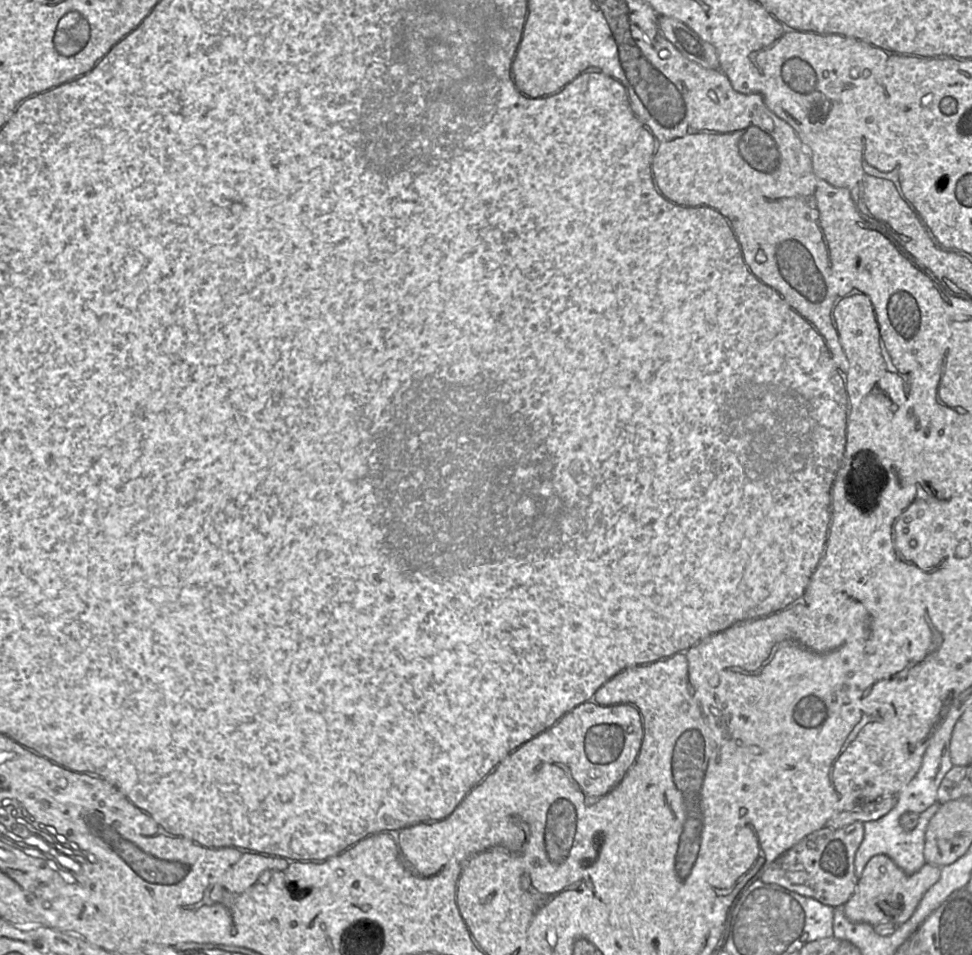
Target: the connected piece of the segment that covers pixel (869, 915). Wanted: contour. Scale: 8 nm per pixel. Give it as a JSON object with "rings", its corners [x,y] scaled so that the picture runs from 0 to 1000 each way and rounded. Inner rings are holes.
{"rings":[[[900,895],[890,906],[880,933],[867,948],[868,957],[877,965],[897,970],[915,965],[924,971],[938,959],[952,934],[966,921],[967,916],[968,908],[955,904],[942,914],[933,916],[913,895]]]}

